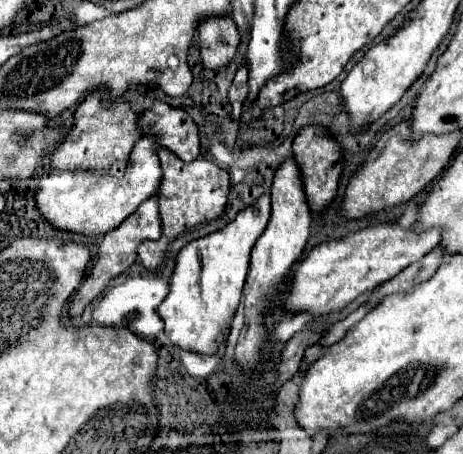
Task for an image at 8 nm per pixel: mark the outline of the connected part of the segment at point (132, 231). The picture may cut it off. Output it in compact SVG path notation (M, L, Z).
M153 195L153 199L147 199L145 203L139 205L139 209L129 215L117 229L105 233L105 237L101 239L101 245L99 245L99 251L97 251L97 261L93 263L93 269L89 271L85 283L81 285L81 289L77 291L77 295L73 297L71 301L71 307L69 307L69 313L71 315L81 315L83 309L107 287L107 283L121 275L125 269L129 269L135 259L137 259L137 247L147 241L147 239L157 239L161 237L161 215L159 215L159 201L157 201L157 195Z

